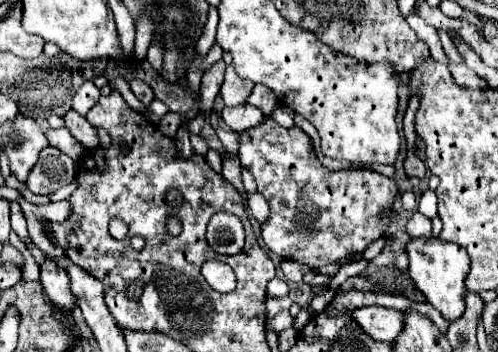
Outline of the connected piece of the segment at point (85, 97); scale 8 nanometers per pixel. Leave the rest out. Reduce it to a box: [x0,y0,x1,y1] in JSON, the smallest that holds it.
[73,81,101,115]

